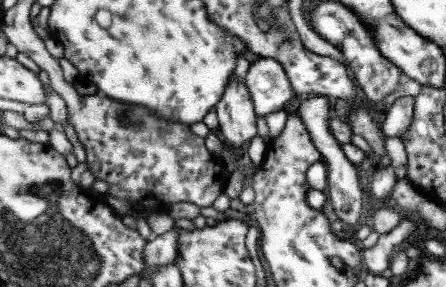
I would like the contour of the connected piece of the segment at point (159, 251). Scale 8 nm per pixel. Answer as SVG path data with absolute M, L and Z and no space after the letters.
M173 227L171 231L163 233L155 241L149 241L145 249L145 259L147 259L147 271L155 271L159 267L171 265L179 259L179 241L181 241L181 229Z

